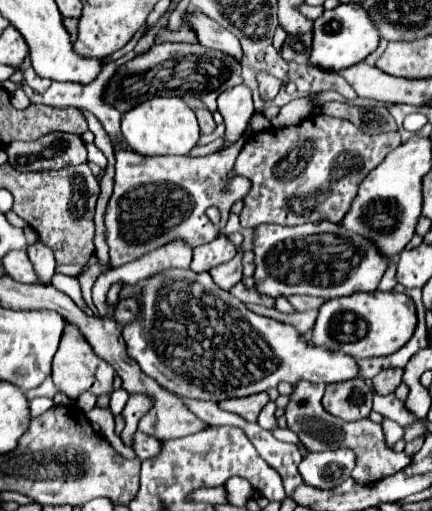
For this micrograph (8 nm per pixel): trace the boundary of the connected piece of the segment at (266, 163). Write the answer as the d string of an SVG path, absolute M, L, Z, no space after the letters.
M311 114L295 126L255 132L231 170L231 176L243 176L251 182L251 190L243 198L243 210L239 214L241 226L299 226L319 220L341 224L359 184L399 144L399 132L369 136L349 120L327 114Z

